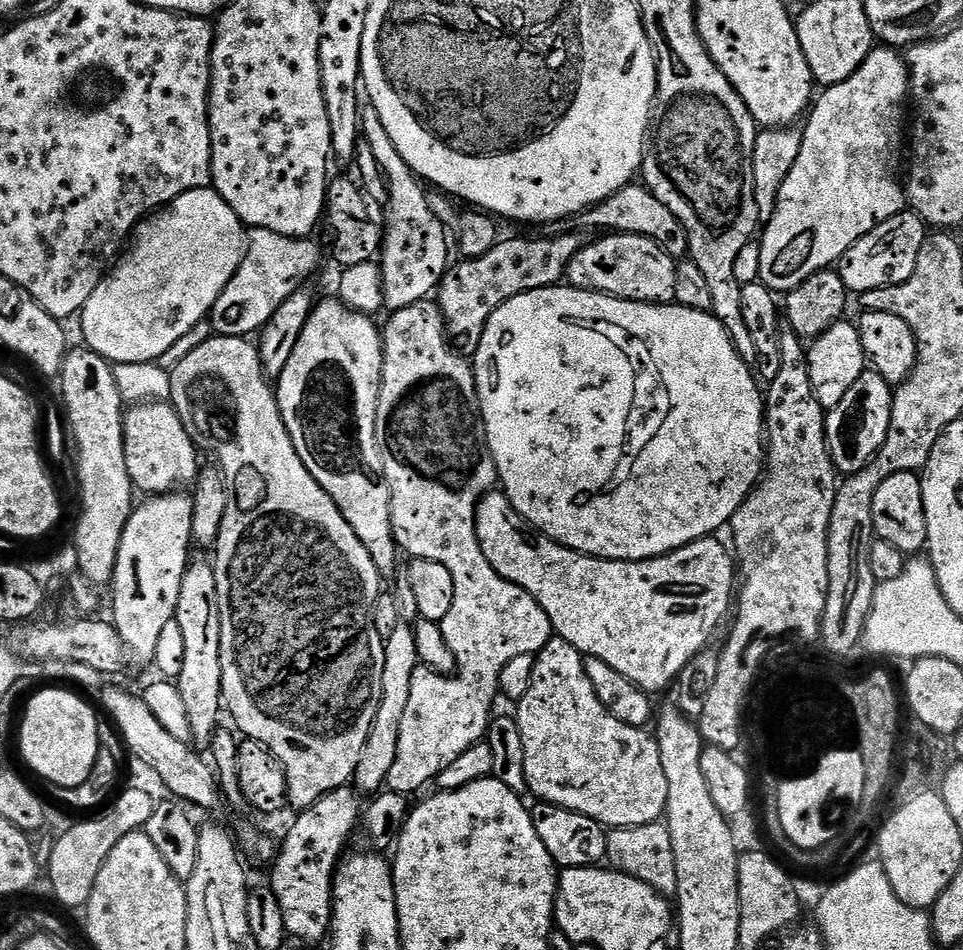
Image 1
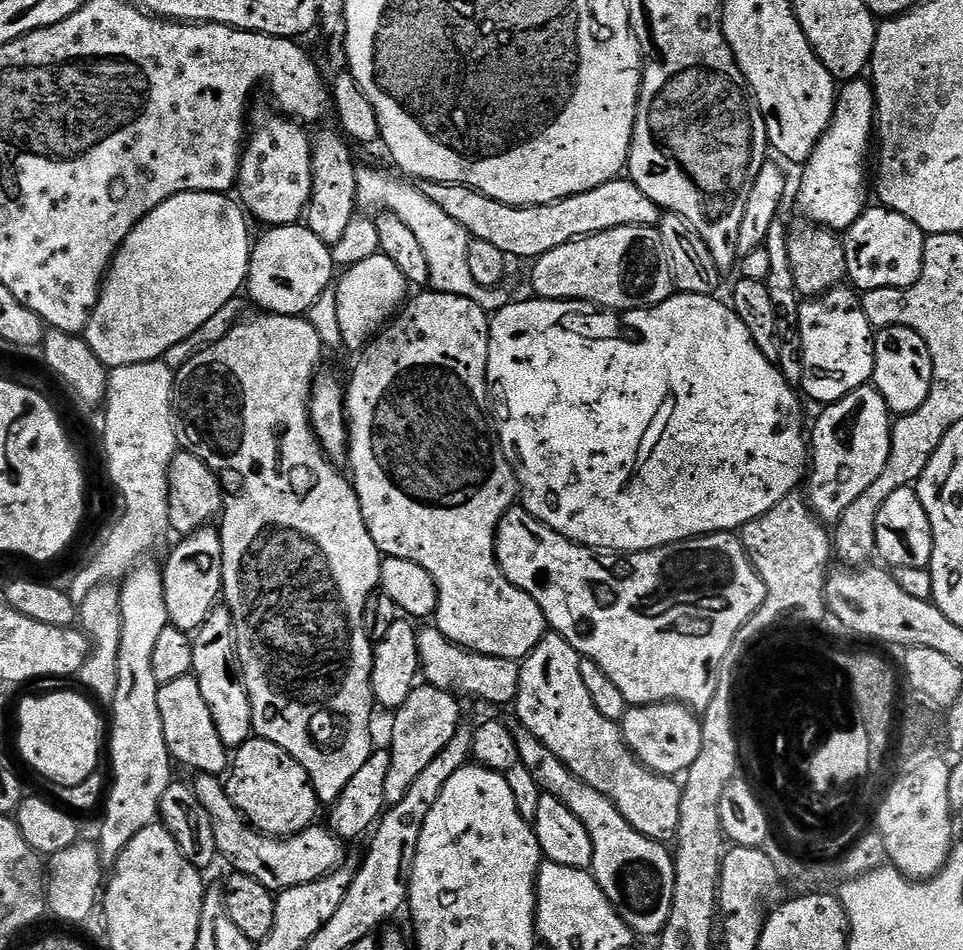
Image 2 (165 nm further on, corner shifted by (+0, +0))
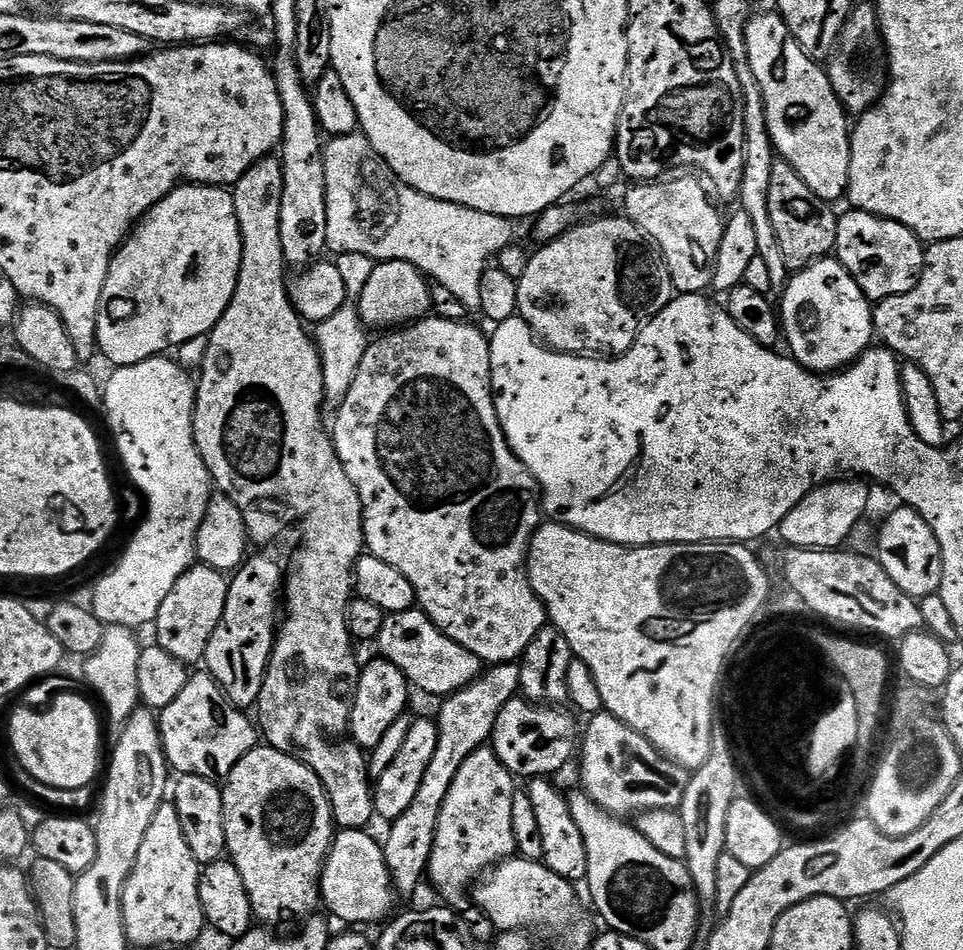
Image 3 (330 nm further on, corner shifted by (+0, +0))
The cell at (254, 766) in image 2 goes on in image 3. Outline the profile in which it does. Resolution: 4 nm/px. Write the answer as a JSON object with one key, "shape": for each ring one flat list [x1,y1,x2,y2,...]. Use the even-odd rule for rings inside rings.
{"shape":[[257,746,241,758,234,770,230,770,223,781,222,791,227,855,238,874,242,874,246,894,250,894,253,917,264,926,272,926,268,924,288,920,291,916,311,917,321,903,320,872,324,868,324,859,328,857,334,835,330,798,318,774,314,774,314,770,307,768,301,760,282,750,271,746]]}

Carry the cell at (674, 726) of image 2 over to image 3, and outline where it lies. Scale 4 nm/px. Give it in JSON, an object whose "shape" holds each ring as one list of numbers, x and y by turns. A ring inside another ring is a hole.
{"shape":[[599,712,587,723,588,729,582,732,578,764,580,760,580,776,585,780,582,788,590,799,621,818,632,818,642,812,657,812,663,808,679,809,686,794,689,769,668,760,646,737,628,728,609,712]]}

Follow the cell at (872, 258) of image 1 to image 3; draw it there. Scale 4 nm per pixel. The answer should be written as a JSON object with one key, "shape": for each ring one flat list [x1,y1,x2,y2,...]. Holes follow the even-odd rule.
{"shape":[[848,210,838,219,835,259,858,282,860,293,870,302,894,298,914,290,924,272,925,245,906,226,883,220,869,212]]}

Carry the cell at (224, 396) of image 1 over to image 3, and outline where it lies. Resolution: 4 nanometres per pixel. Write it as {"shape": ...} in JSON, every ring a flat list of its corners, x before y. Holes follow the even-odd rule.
{"shape":[[265,158,259,160,258,163,252,164,250,170,246,170,246,174,242,174,242,178,235,184,231,189,232,197,234,198,234,210,236,211,236,217,238,218,238,226,240,227,240,237,242,238,242,262,240,263,240,273,238,274,238,282,236,283,236,292,232,295,232,301,230,306,226,306,226,310,222,314,222,318,213,326,210,335,207,337,206,343,208,343,208,353,204,356,204,373,201,374,200,380,198,376,198,383,196,384,196,409,192,415,192,425,194,426,194,442,198,446,198,450,202,454,202,462,207,466,209,474,212,475,212,483,223,495,228,496,240,507,240,513,244,516,244,521,246,522,246,530,248,531,249,541,253,545,256,544,268,544,271,540,276,540,284,532,284,524,292,524,295,522,299,516,304,516,304,545,300,548,300,553,296,556,296,565,293,566,292,572,287,573,286,576,286,596,288,592,288,617,283,617,282,623,279,625,278,631,276,633,276,642,272,646,272,657,268,660,268,672,264,676,264,685,260,691,260,698,258,701,258,709,260,708,260,720,258,716,258,728,264,736,269,745,278,750,282,750,286,754,295,756,297,760,301,760,310,770,314,770,314,774,318,774,318,778,322,782,322,786,326,790,326,794,330,798,330,806,332,807,332,819,334,821,335,827,337,829,343,830,346,828,363,828,367,829,369,827,368,823,374,820,374,809,372,806,372,794,374,791,373,781,370,779,368,774,368,762,369,757,366,755,365,749,359,748,356,745,356,741,352,739,350,735,350,721,352,718,352,707,354,706,354,698,356,697,356,691,358,690,358,682,360,681,360,670,362,667,361,661,356,661,356,652,352,647,354,647,354,641,352,636,348,632,348,606,352,603,354,599,354,573,356,571,356,563,359,562,361,556,365,555,366,545,364,542,364,507,360,501,360,495,358,490,354,486,354,482,350,482,350,478,346,474,346,470,342,466,342,462,338,458,336,453,336,446,332,443,332,437,326,431,326,424,324,428,324,416,320,413,320,407,325,407,326,401,324,398,324,379,322,378,322,366,320,365,320,349,314,343,313,337,310,335,309,329,306,327,305,321,301,320,300,315,296,313,296,307,292,305,292,300,288,297,288,286,289,281,284,280,284,272,286,273,286,265,284,263,284,255,282,254,282,233,280,233,278,227,278,217,282,215,282,166,280,165,279,159,276,158]]}

